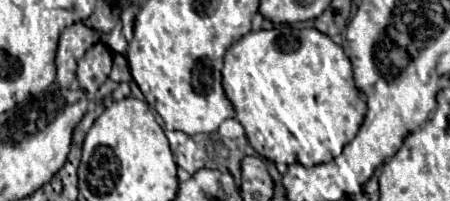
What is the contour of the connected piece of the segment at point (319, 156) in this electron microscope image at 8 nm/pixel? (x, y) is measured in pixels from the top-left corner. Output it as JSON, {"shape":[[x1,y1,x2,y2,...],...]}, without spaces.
{"shape":[[264,29,244,35,226,51,222,87,250,145,258,155,278,165,302,163,304,167,312,167,332,161,358,133,366,113,366,97,354,85,350,59,344,55,340,45,316,29,300,29,296,33]]}

